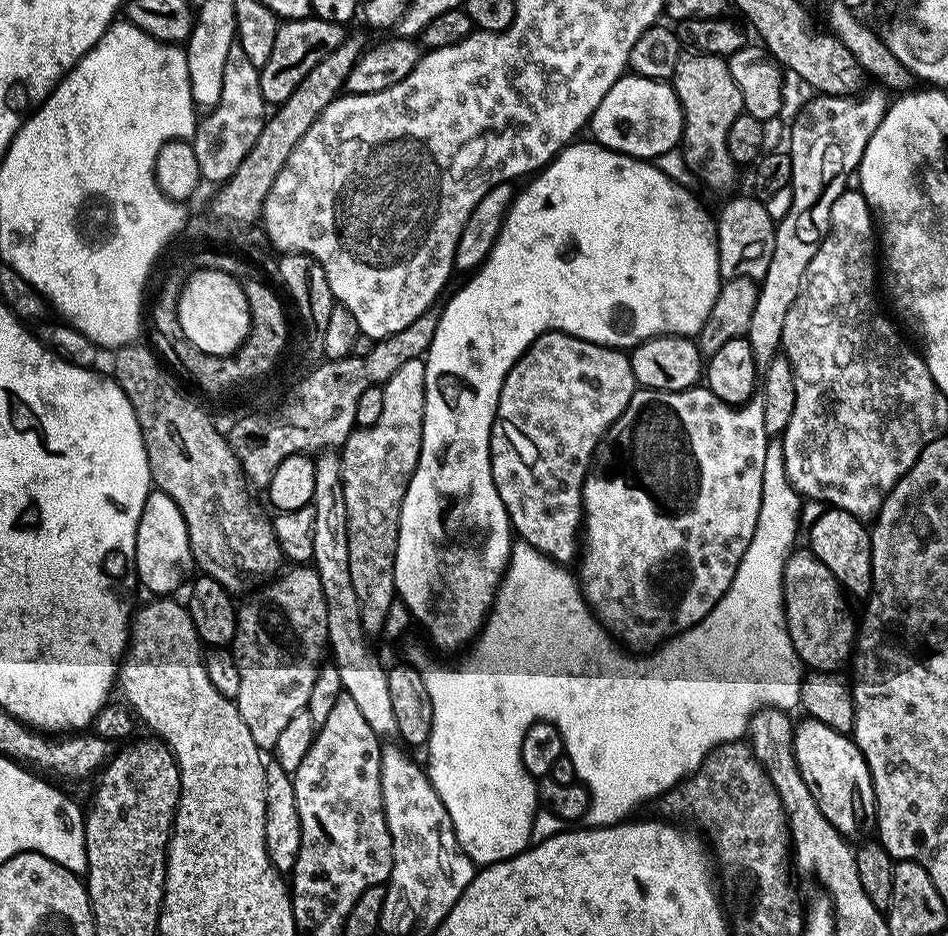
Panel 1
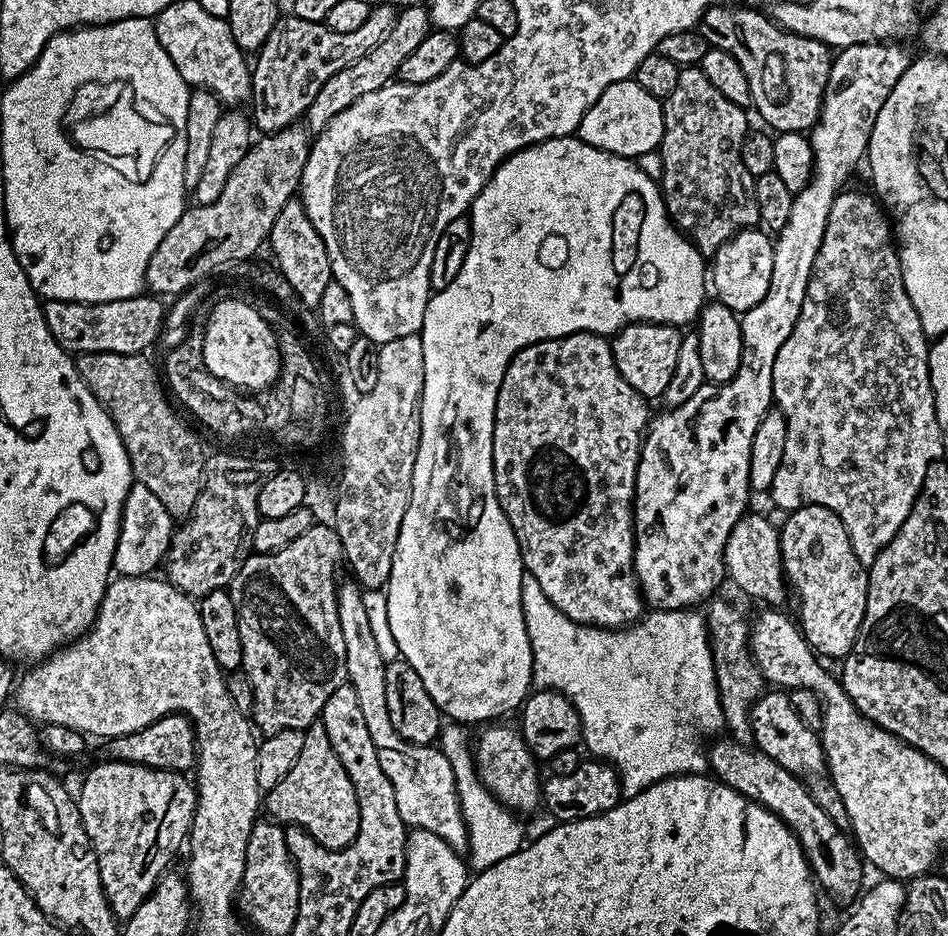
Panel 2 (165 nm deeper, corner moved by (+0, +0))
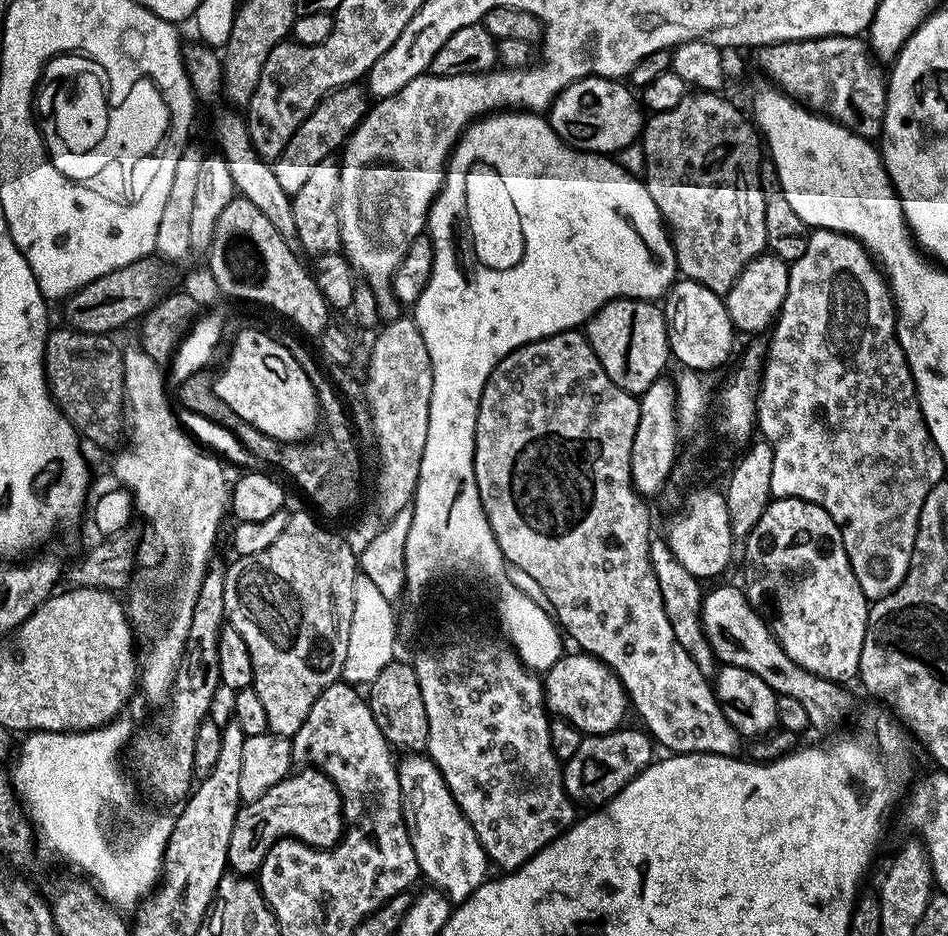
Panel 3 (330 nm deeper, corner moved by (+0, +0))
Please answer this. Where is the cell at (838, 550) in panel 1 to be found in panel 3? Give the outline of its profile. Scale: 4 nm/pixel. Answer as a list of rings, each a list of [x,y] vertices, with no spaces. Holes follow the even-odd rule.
[[[772,498],[753,530],[744,540],[746,554],[742,563],[742,587],[748,601],[761,614],[770,615],[776,640],[795,664],[823,680],[847,685],[860,671],[862,642],[866,638],[870,601],[862,594],[858,578],[850,566],[840,528],[822,506],[798,498]]]

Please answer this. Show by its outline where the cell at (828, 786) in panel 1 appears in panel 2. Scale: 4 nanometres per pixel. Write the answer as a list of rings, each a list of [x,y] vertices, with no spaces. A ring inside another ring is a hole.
[[[768,690],[751,705],[752,740],[755,747],[766,753],[778,766],[790,774],[804,778],[809,773],[823,773],[826,768],[824,742],[817,729],[811,728],[795,712],[791,698],[780,690]]]

